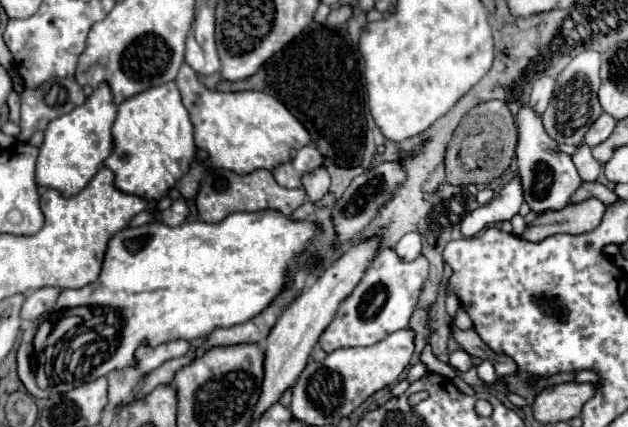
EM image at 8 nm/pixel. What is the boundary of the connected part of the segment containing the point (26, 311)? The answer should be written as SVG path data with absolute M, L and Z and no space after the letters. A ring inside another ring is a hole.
M50 287L32 291L30 295L26 295L26 299L22 303L20 317L22 319L38 319L40 315L44 315L46 311L50 311L54 307L58 293L60 293L60 289L50 289Z

